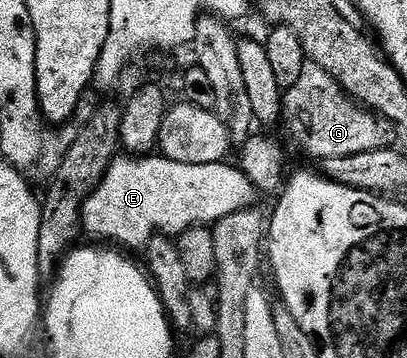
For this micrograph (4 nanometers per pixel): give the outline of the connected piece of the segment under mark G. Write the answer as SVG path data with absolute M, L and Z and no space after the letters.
M309 60L304 64L304 72L300 72L300 80L285 91L284 122L290 125L290 132L301 150L315 160L356 156L360 152L384 150L388 146L387 127L371 111L351 101L342 85L324 72L320 64Z

